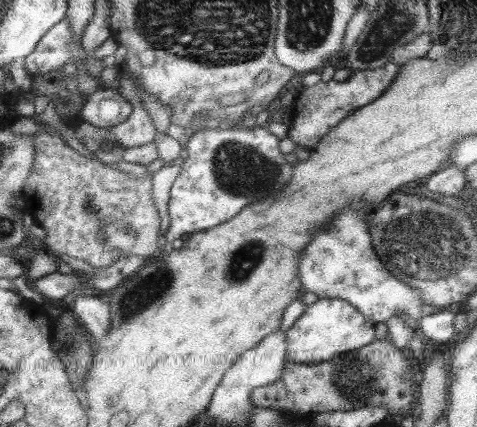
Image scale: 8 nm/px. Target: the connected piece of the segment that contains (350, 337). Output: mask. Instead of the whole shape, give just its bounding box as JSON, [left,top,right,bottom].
[283,299,375,365]

